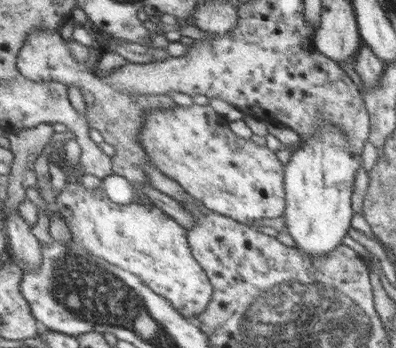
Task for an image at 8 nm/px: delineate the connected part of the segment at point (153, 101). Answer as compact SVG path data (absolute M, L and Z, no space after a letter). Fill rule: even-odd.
M50 29L34 31L25 42L21 53L17 56L17 68L19 72L29 80L35 82L60 82L66 84L69 88L78 87L82 92L85 102L89 105L88 127L92 130L98 130L104 136L104 142L111 145L114 149L114 155L111 156L114 162L114 172L116 175L126 177L135 186L137 199L146 206L156 206L152 199L148 199L144 193L144 185L150 185L149 176L145 173L144 165L150 163L154 165L147 157L147 152L139 141L142 134L142 126L146 122L146 114L152 109L174 108L176 103L170 96L147 96L126 107L126 101L120 98L120 94L115 88L108 86L102 77L90 69L86 64L74 60L74 55L68 48L67 40L62 38L58 31Z

